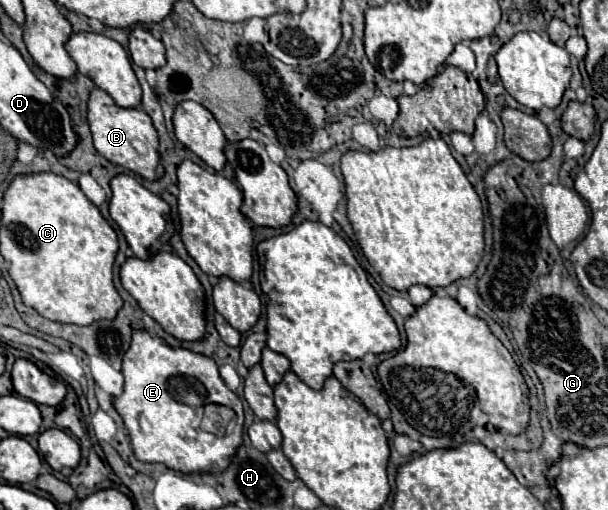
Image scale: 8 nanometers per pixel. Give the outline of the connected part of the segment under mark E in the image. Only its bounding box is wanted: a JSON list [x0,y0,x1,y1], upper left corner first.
[112,329,244,473]

